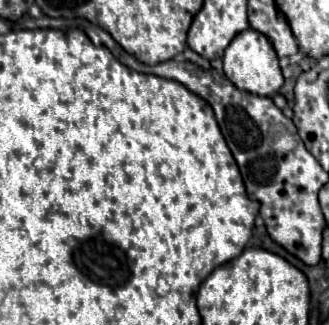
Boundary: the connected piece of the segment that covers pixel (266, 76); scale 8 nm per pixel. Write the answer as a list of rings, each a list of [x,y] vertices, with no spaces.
[[[246,30],[242,34],[238,34],[230,46],[226,48],[224,56],[224,74],[226,78],[238,88],[238,90],[244,90],[244,92],[250,92],[254,96],[262,96],[262,98],[270,98],[274,96],[282,84],[284,84],[284,78],[282,78],[282,72],[280,72],[280,66],[278,66],[278,56],[272,48],[272,44],[268,44],[268,38],[266,36],[260,36],[258,32],[252,32],[252,30]]]

